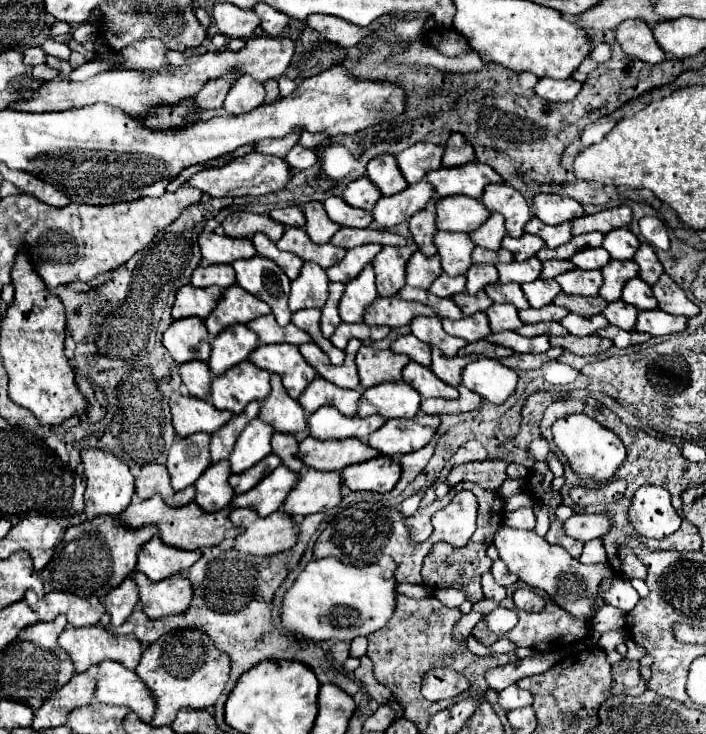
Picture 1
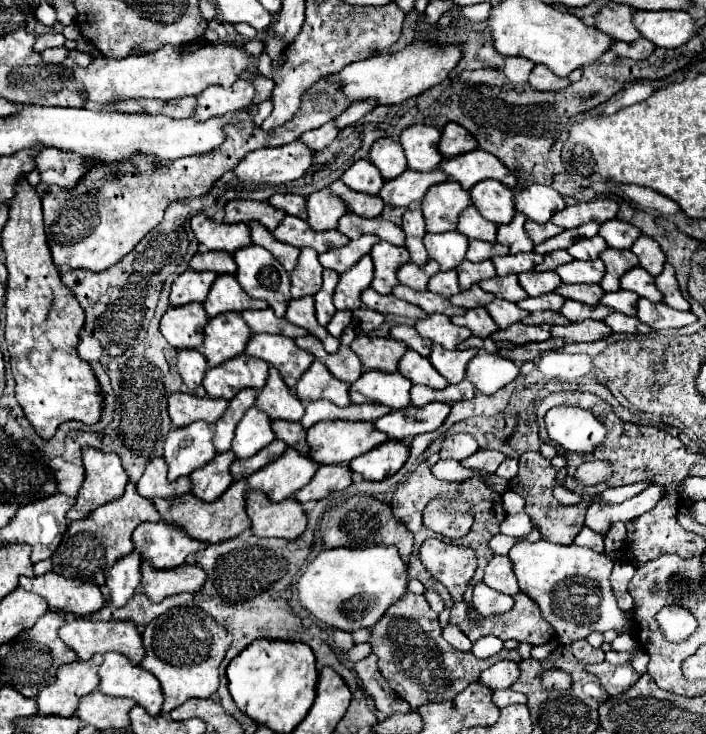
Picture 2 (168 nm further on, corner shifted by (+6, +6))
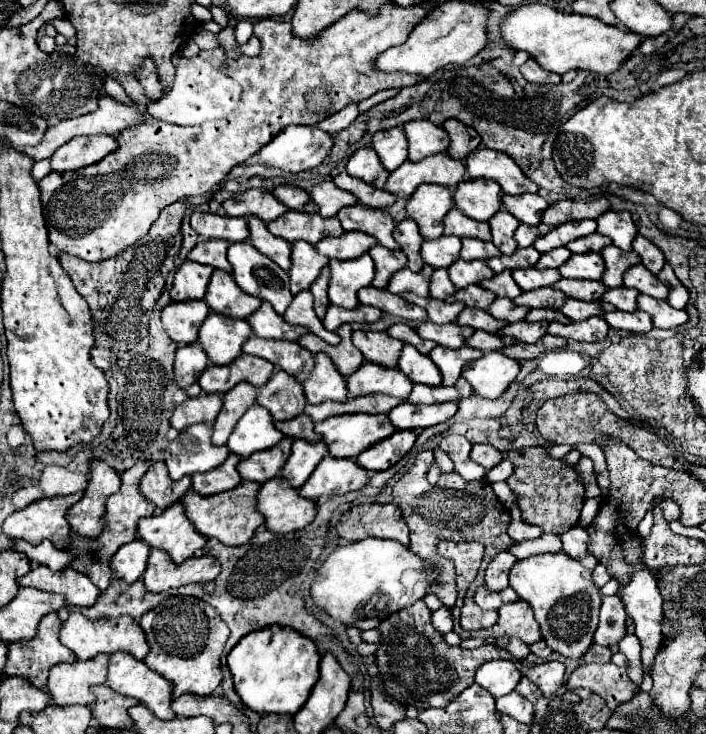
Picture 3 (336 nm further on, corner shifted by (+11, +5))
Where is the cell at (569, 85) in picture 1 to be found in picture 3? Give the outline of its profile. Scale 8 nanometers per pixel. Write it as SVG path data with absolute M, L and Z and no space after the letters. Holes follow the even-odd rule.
M529 59L523 67L521 67L521 73L523 77L529 81L529 83L561 83L561 75L557 73L549 73L545 69L541 69L537 65L537 61Z

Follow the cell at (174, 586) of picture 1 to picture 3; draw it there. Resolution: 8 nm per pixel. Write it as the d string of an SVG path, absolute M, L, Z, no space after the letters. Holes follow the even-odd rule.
M151 549L143 583L151 593L161 593L189 583L209 583L219 575L219 571L221 565L213 557L191 557L181 565L175 565L163 551Z

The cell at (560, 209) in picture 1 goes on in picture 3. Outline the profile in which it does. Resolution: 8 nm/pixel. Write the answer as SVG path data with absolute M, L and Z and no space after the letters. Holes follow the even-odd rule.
M539 193L523 195L503 195L505 209L525 225L539 225L543 211L549 207L549 201Z

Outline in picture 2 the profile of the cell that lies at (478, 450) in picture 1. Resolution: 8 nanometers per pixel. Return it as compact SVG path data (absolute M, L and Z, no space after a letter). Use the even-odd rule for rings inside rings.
M454 434L454 436L444 438L440 458L452 458L452 460L462 462L470 454L474 454L476 450L478 450L478 444L470 434Z

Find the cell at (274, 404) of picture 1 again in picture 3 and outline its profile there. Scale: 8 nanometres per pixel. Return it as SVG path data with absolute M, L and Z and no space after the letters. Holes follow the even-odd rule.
M275 369L271 379L259 389L257 405L265 407L275 421L287 421L303 413L307 399L301 385L281 369Z

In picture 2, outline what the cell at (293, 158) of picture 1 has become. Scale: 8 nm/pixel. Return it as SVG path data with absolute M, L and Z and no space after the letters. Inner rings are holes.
M330 120L330 122L326 122L324 126L306 132L306 134L302 136L302 140L308 144L308 148L312 148L314 152L320 152L320 150L324 150L324 148L338 136L338 132L340 132L340 130L338 130L336 122Z

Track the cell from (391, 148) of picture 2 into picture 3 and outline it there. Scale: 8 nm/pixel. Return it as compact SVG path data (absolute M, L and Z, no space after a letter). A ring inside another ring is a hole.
M395 127L389 131L379 131L373 135L373 151L377 153L379 161L383 163L383 167L391 173L395 171L401 163L407 161L407 139L403 129Z

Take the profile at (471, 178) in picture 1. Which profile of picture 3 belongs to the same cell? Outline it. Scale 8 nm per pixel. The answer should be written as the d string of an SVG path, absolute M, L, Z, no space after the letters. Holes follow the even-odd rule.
M475 149L465 157L467 177L469 179L493 179L497 181L507 195L537 193L539 187L523 175L511 157L501 151Z

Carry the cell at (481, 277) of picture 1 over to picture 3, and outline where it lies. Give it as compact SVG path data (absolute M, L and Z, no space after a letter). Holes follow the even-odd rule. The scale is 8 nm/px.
M455 261L449 267L449 277L457 289L463 289L471 283L479 283L483 279L493 277L493 271L487 267L485 261Z

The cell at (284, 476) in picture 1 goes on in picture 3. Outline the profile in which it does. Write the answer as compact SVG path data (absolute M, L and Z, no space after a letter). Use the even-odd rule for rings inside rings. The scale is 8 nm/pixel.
M297 439L293 443L291 457L283 465L279 477L287 479L293 489L299 489L309 475L315 471L315 467L321 463L321 459L327 455L327 447L323 443L307 443Z

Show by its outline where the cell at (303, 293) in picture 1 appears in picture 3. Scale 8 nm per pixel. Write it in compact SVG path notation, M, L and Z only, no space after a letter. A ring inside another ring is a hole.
M297 241L297 243L293 243L291 263L293 263L291 271L289 271L291 293L297 295L299 291L305 291L313 285L313 281L319 277L321 269L329 263L329 259L319 255L311 243Z

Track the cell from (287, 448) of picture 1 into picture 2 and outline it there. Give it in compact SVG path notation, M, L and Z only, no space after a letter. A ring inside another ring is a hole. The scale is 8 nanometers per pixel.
M274 420L272 428L276 432L278 440L284 440L290 448L296 448L300 454L308 454L310 446L306 442L306 432L300 422L286 422L286 420Z

